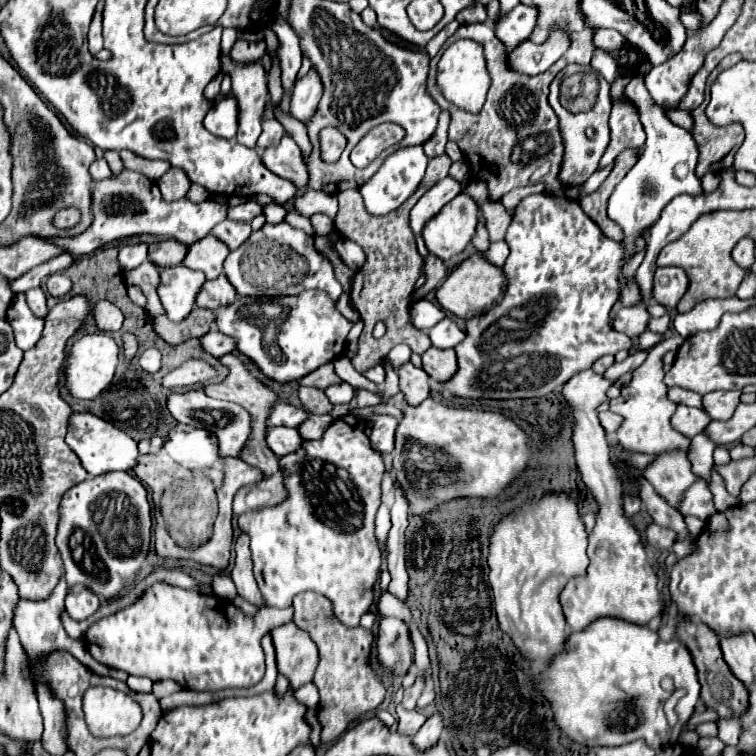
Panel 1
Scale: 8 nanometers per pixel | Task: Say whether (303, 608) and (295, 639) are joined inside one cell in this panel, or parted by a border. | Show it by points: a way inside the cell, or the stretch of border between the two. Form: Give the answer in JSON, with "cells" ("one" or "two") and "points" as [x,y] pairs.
{"cells":"two","points":[[293,621],[298,628],[308,632],[314,644],[318,646],[320,663],[314,674],[313,682]]}

